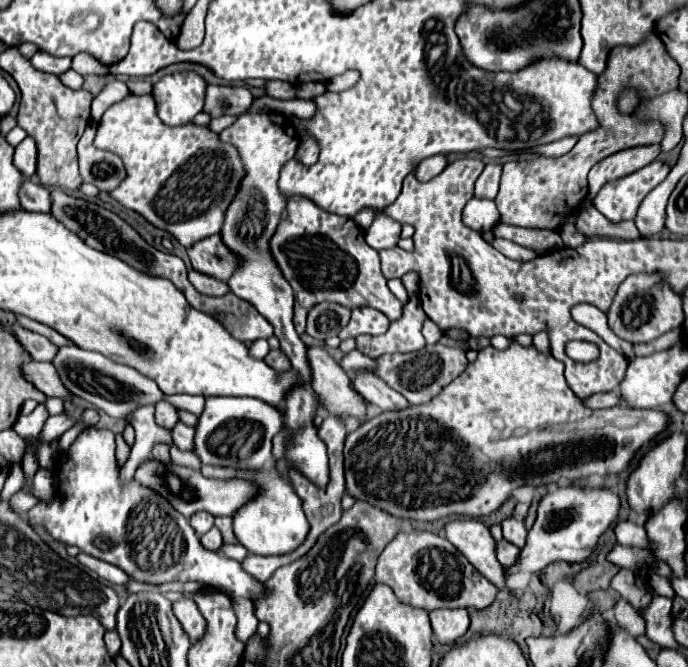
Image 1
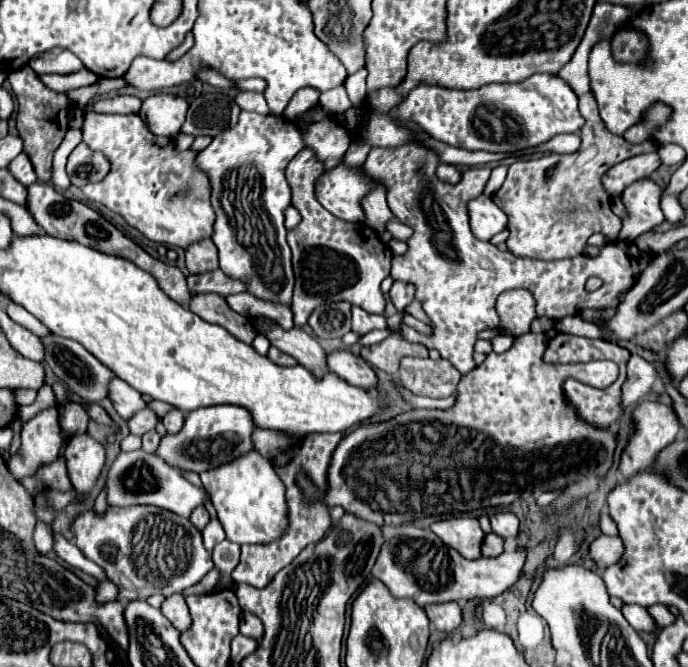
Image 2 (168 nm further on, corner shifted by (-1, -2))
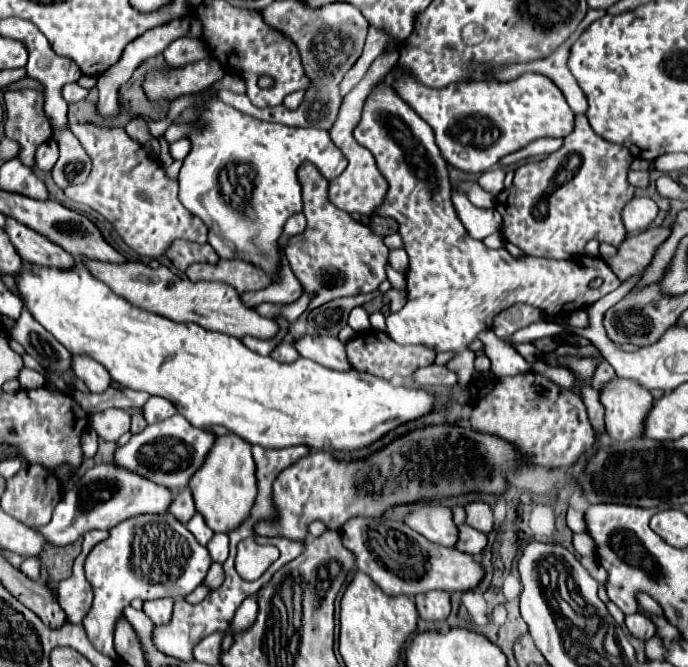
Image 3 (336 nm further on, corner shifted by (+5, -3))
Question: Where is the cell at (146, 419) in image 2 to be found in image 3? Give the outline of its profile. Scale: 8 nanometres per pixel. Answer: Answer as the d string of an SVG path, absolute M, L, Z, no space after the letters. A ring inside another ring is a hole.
M107 409L95 415L95 423L91 421L91 427L95 427L97 435L105 441L117 441L123 433L131 427L131 415L123 409Z

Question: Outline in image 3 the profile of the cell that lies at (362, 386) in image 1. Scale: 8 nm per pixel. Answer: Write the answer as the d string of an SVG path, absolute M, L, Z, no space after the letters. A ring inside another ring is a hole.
M305 335L295 341L295 349L301 357L307 357L323 367L335 371L351 371L351 363L345 353L345 345L337 337L311 337Z

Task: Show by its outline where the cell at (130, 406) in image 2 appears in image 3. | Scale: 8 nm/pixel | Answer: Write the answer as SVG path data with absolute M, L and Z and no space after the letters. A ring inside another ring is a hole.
M73 355L73 373L93 391L93 393L105 393L109 387L111 387L111 377L109 377L109 371L101 365L101 363L97 363L97 361L93 361L93 359L89 359L89 357L85 357L85 355Z

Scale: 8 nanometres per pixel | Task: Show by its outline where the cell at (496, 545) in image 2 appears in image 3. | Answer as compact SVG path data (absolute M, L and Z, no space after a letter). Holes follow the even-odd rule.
M461 525L459 531L461 531L461 541L457 541L457 549L463 553L471 553L471 555L483 555L487 547L485 533L471 529L469 525Z

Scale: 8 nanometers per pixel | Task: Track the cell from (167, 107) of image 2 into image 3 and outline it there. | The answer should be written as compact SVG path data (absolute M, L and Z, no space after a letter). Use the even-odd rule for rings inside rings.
M137 115L137 117L133 117L129 123L127 123L127 133L129 133L129 137L131 139L135 139L135 141L139 141L141 145L145 145L147 141L151 141L153 139L153 135L149 133L149 125L147 125L147 119L143 119L141 115Z

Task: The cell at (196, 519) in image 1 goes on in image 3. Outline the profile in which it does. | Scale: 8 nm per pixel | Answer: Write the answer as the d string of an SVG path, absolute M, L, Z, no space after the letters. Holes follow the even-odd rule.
M183 489L183 491L177 493L177 499L173 499L171 513L173 513L183 525L189 523L189 519L191 519L193 513L195 513L195 501L193 501L189 489Z

